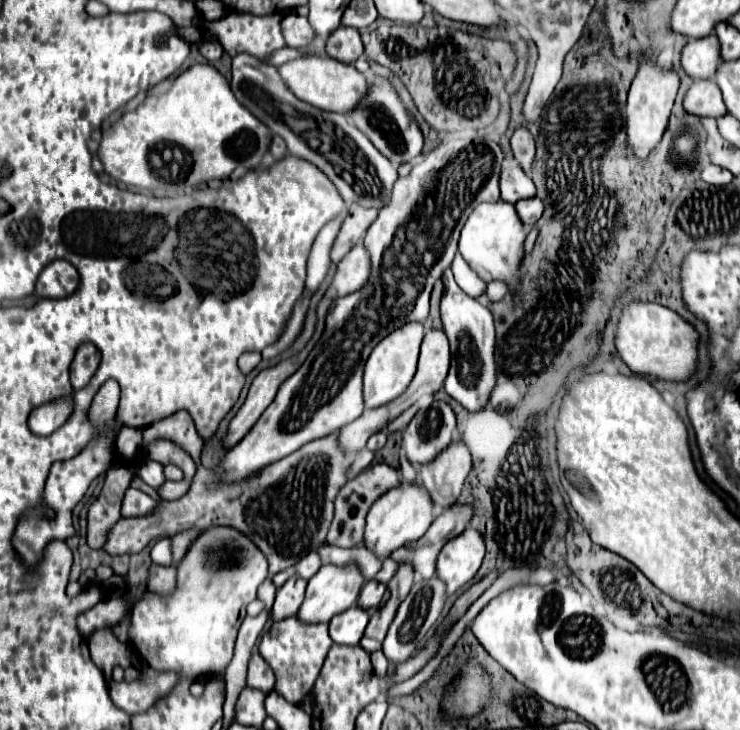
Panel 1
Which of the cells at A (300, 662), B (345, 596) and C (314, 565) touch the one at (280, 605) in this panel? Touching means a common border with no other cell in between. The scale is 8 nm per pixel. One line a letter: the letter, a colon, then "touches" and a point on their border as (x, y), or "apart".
A: touches (283, 619)
B: touches (303, 597)
C: touches (299, 576)

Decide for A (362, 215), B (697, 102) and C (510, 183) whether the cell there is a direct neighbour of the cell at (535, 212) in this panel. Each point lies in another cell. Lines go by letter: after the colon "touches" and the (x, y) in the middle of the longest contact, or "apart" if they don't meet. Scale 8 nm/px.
A: apart
B: apart
C: touches (524, 199)

